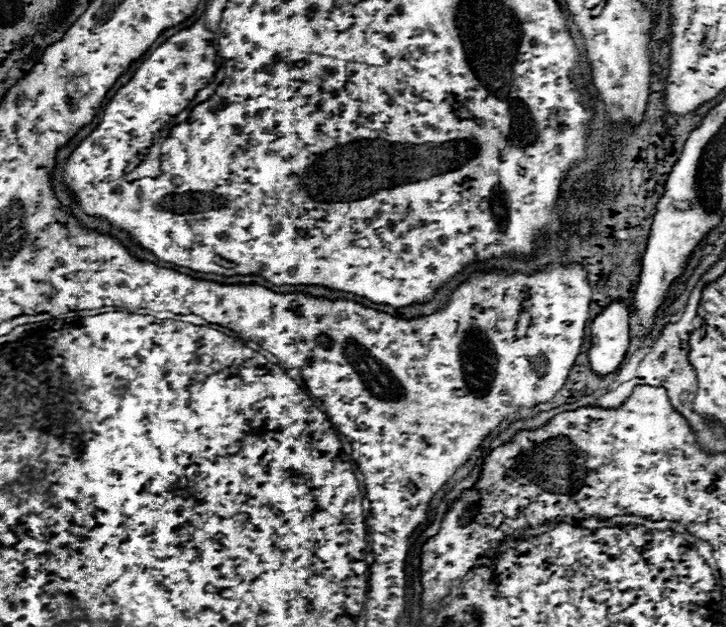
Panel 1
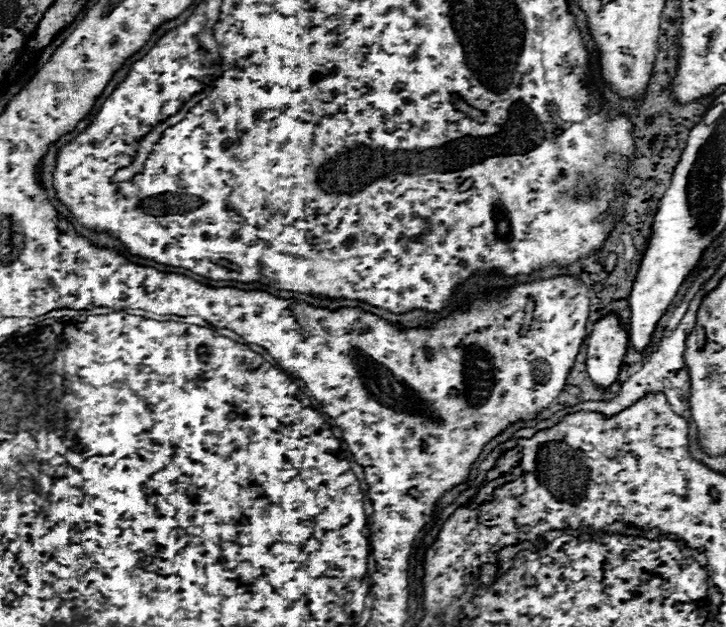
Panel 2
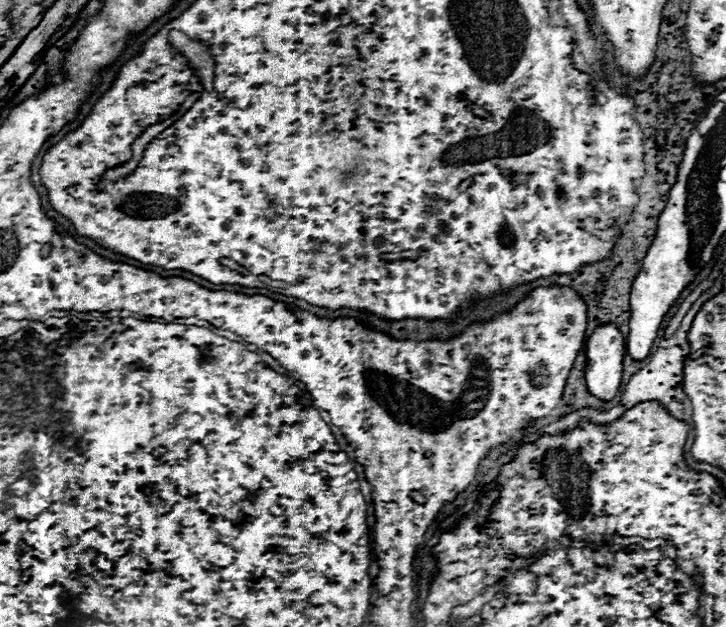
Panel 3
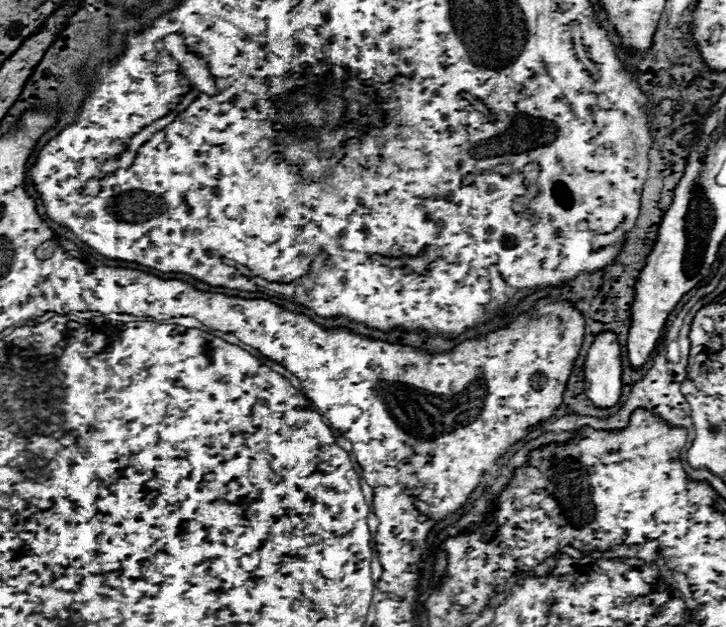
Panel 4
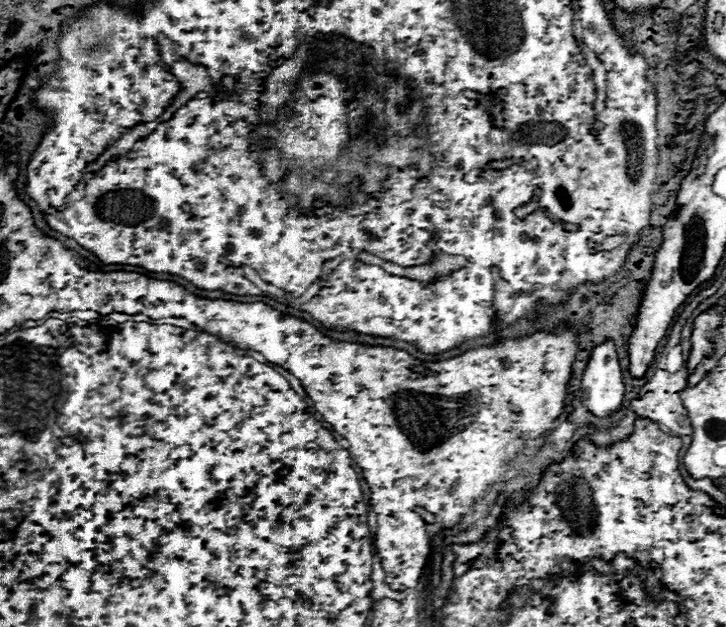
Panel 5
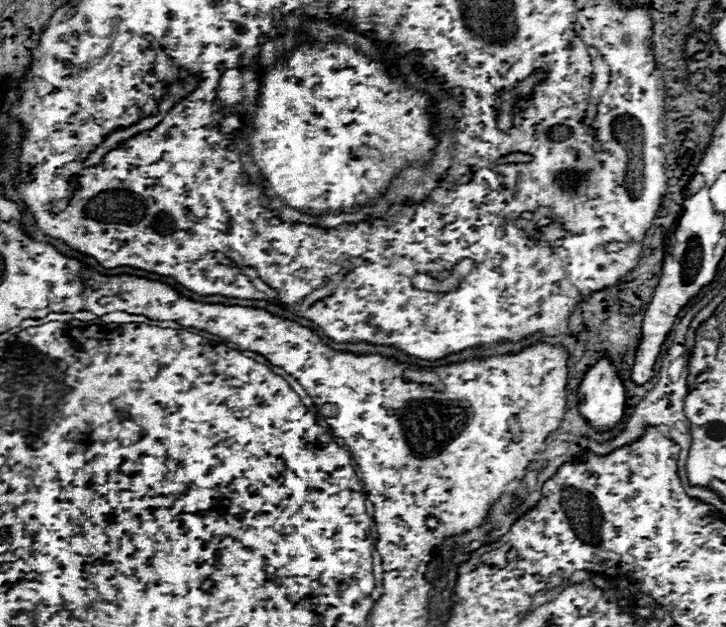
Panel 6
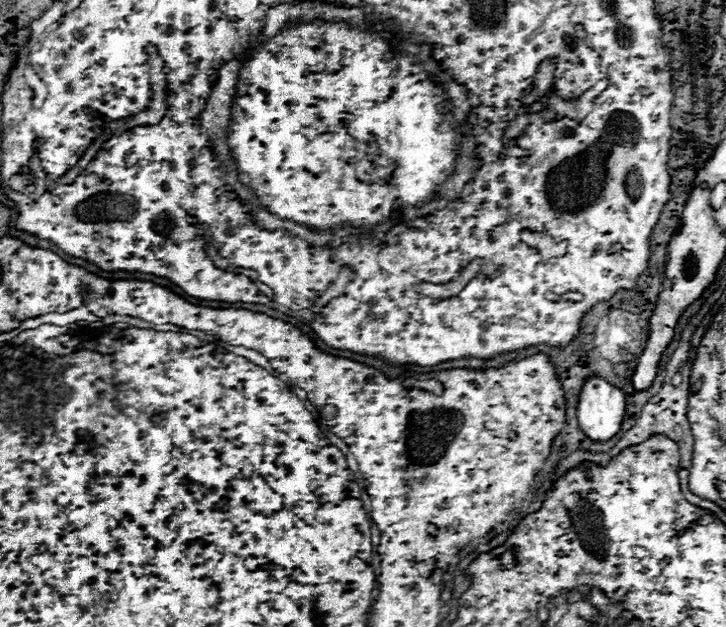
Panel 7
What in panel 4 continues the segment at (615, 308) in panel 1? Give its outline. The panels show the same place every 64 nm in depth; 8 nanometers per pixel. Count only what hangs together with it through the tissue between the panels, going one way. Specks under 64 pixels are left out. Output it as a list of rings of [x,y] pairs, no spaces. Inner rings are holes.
[[[604,332],[596,336],[594,344],[588,350],[588,358],[584,364],[584,394],[592,402],[594,408],[612,408],[618,404],[622,396],[622,360],[620,360],[620,344],[618,336],[612,332]]]

